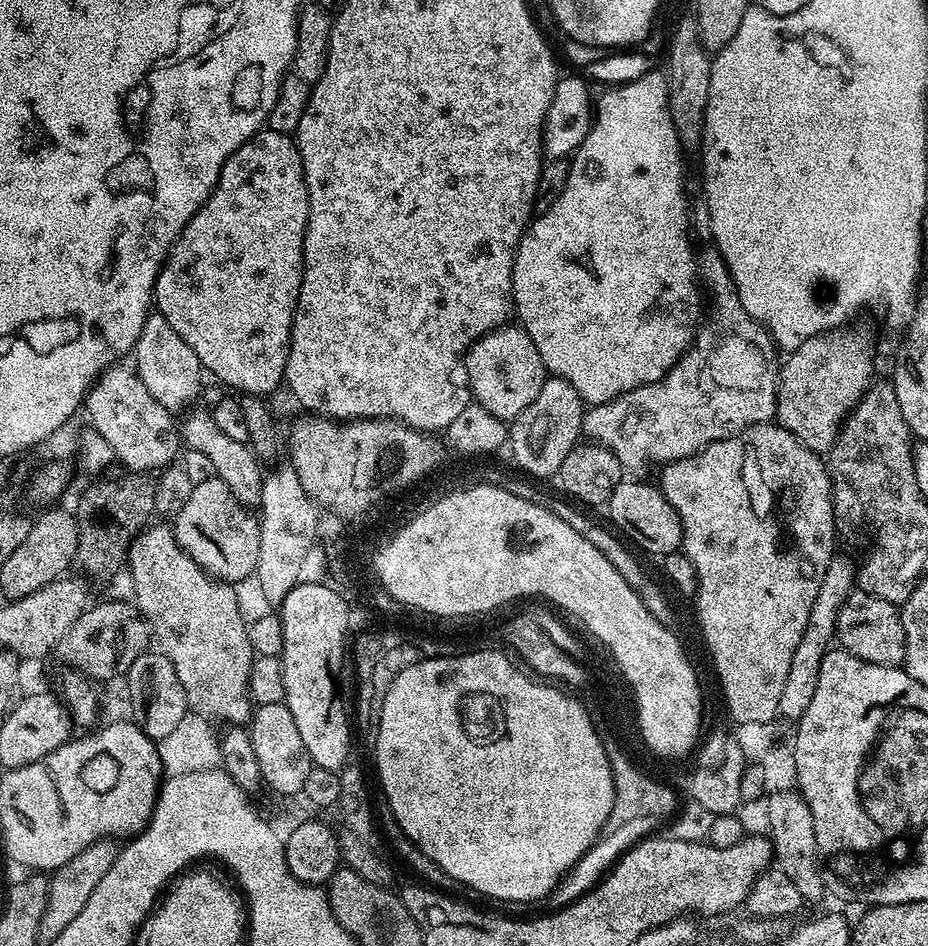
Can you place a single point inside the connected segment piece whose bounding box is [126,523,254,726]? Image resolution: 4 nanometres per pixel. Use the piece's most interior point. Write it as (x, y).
(196, 617)

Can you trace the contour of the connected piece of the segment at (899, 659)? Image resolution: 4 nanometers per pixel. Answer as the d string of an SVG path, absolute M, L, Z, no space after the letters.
M853 590L838 610L835 639L839 647L850 655L871 664L895 668L904 662L904 627L900 621L900 608L882 598Z

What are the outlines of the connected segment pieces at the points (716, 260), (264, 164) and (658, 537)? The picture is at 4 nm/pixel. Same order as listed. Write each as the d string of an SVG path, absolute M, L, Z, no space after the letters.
M709 246L702 254L697 255L697 275L701 283L705 286L712 296L712 302L706 308L706 315L703 317L702 323L696 329L696 339L692 341L684 355L680 357L680 361L670 369L665 376L658 382L647 384L641 388L635 388L629 392L624 392L618 398L614 398L605 404L591 405L584 414L584 426L582 429L583 435L589 441L601 444L604 448L609 448L615 454L620 463L621 469L630 471L632 474L640 474L647 464L656 464L655 466L663 466L671 464L673 460L681 460L687 456L695 456L697 452L702 451L706 446L710 446L719 440L725 440L731 436L736 436L743 428L749 428L755 424L769 423L776 414L776 381L778 379L778 349L768 332L768 329L763 324L759 324L754 318L750 318L750 314L746 314L746 310L741 304L741 300L737 296L737 292L733 286L732 276L725 265L725 260L722 258L718 248Z
M261 130L248 140L244 145L238 149L235 154L224 163L220 171L220 177L216 183L215 188L212 189L208 196L206 203L196 211L194 218L190 218L190 222L180 231L180 237L176 239L173 244L171 252L168 254L167 260L164 261L164 267L160 270L160 276L156 279L156 287L154 289L154 308L159 315L166 318L166 322L170 322L170 326L174 326L174 334L178 334L178 338L182 338L182 342L186 342L186 346L190 346L190 350L194 350L194 354L198 354L200 359L201 369L205 373L208 372L212 376L217 376L222 383L228 388L237 388L240 394L247 394L250 396L267 397L267 392L272 392L276 387L281 387L284 380L284 367L288 361L288 343L292 340L292 315L296 312L296 299L300 297L300 277L304 274L304 231L308 228L308 187L304 181L304 167L302 166L302 158L300 151L296 148L296 141L292 136L283 136L277 132L270 132Z
M624 478L610 494L606 505L608 516L641 548L644 552L653 552L657 558L669 556L683 545L682 522L666 502L666 498L660 492L655 483L643 484L640 478Z

